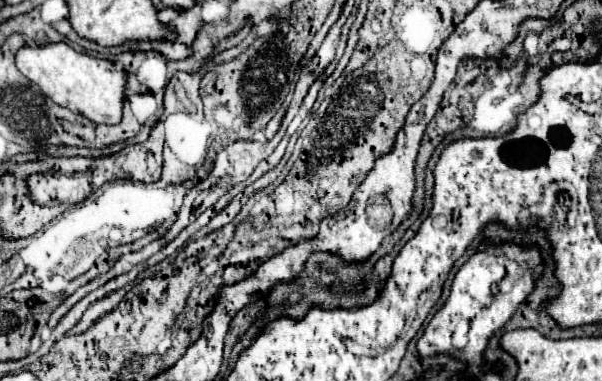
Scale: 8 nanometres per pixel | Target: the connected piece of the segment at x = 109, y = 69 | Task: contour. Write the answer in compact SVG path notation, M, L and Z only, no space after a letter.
M49 43L43 47L23 47L17 51L17 69L33 83L37 83L41 87L41 91L51 97L57 105L73 111L73 113L81 113L83 117L91 119L93 123L99 125L117 125L123 117L123 101L125 101L125 73L121 69L115 67L115 63L107 61L107 59L99 59L99 57L89 57L85 53L77 53L75 49L71 49L67 43Z

